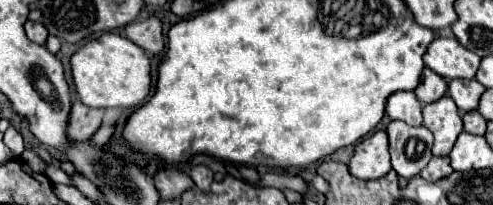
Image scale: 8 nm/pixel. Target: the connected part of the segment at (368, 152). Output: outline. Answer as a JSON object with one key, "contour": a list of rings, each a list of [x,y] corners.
{"contour":[[[375,131],[355,147],[349,171],[361,179],[377,179],[391,171],[389,139],[385,137],[385,131]]]}

